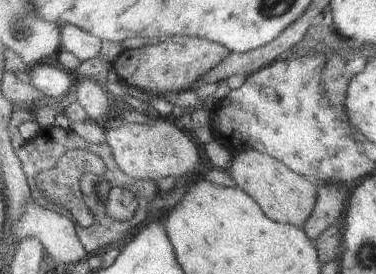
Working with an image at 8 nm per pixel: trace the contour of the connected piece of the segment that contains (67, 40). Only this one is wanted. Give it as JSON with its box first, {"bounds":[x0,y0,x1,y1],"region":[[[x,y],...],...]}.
{"bounds":[61,26,102,63],"region":[[[61,26],[61,49],[70,52],[80,63],[96,58],[102,50],[102,39],[79,26]]]}

